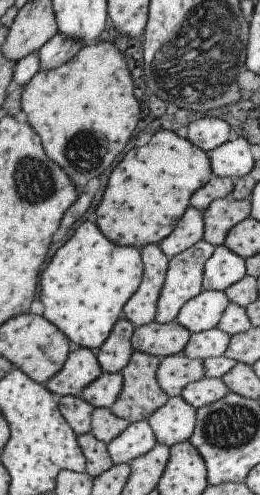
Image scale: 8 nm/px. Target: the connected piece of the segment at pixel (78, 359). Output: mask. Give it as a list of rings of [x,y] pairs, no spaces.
[[[71,347],[61,370],[43,385],[56,397],[79,396],[80,390],[93,382],[101,373],[95,351],[85,347]]]

